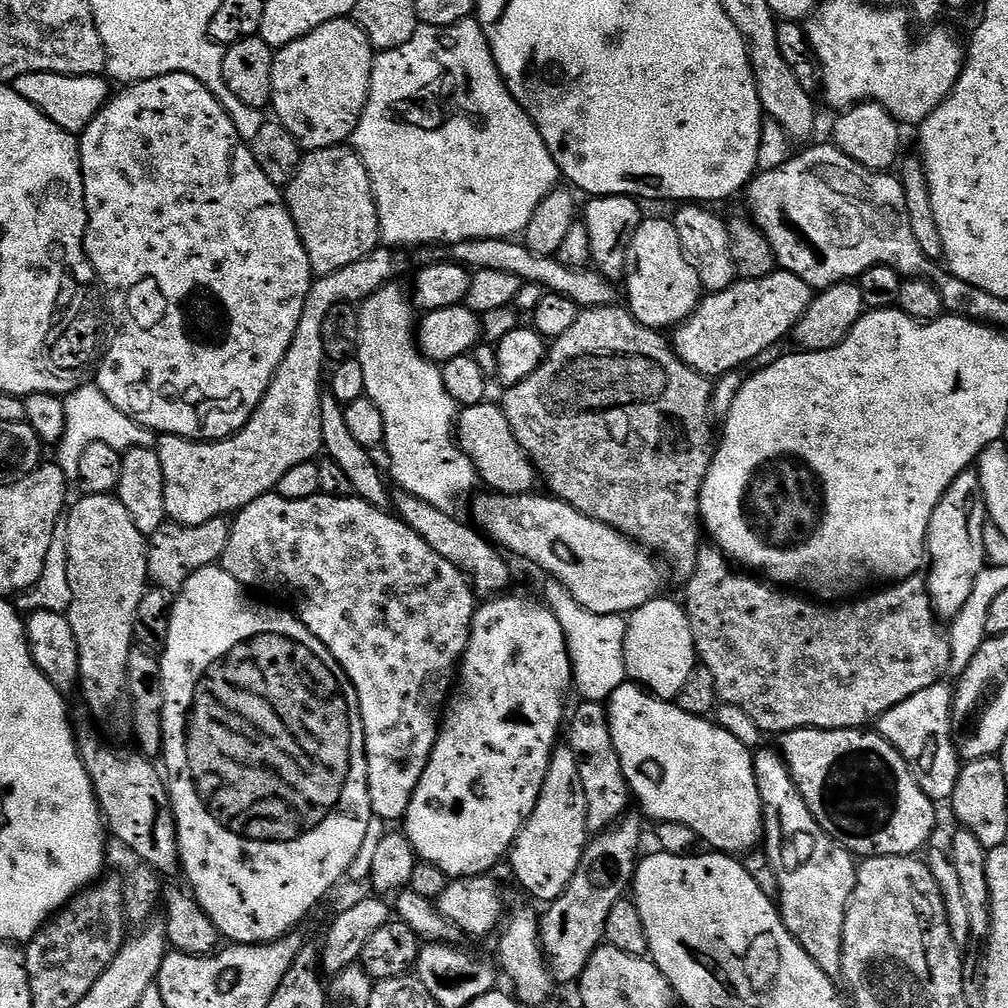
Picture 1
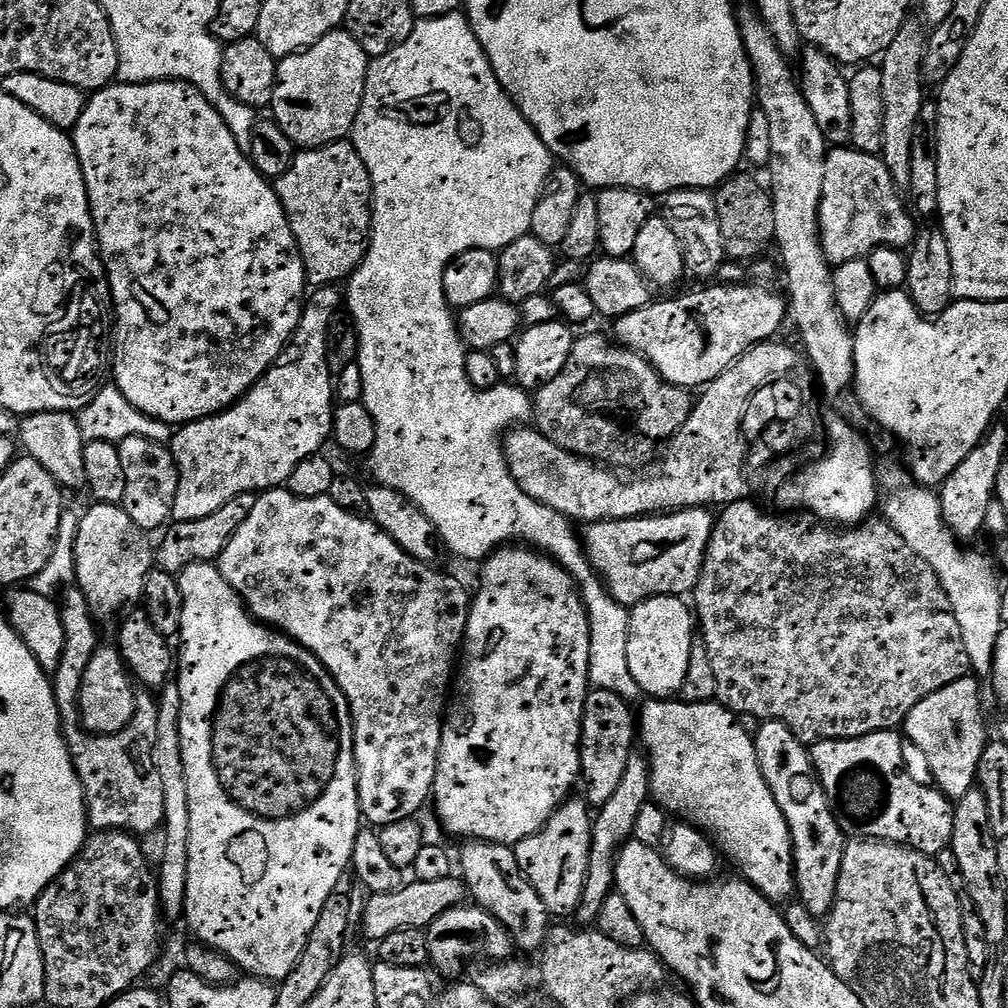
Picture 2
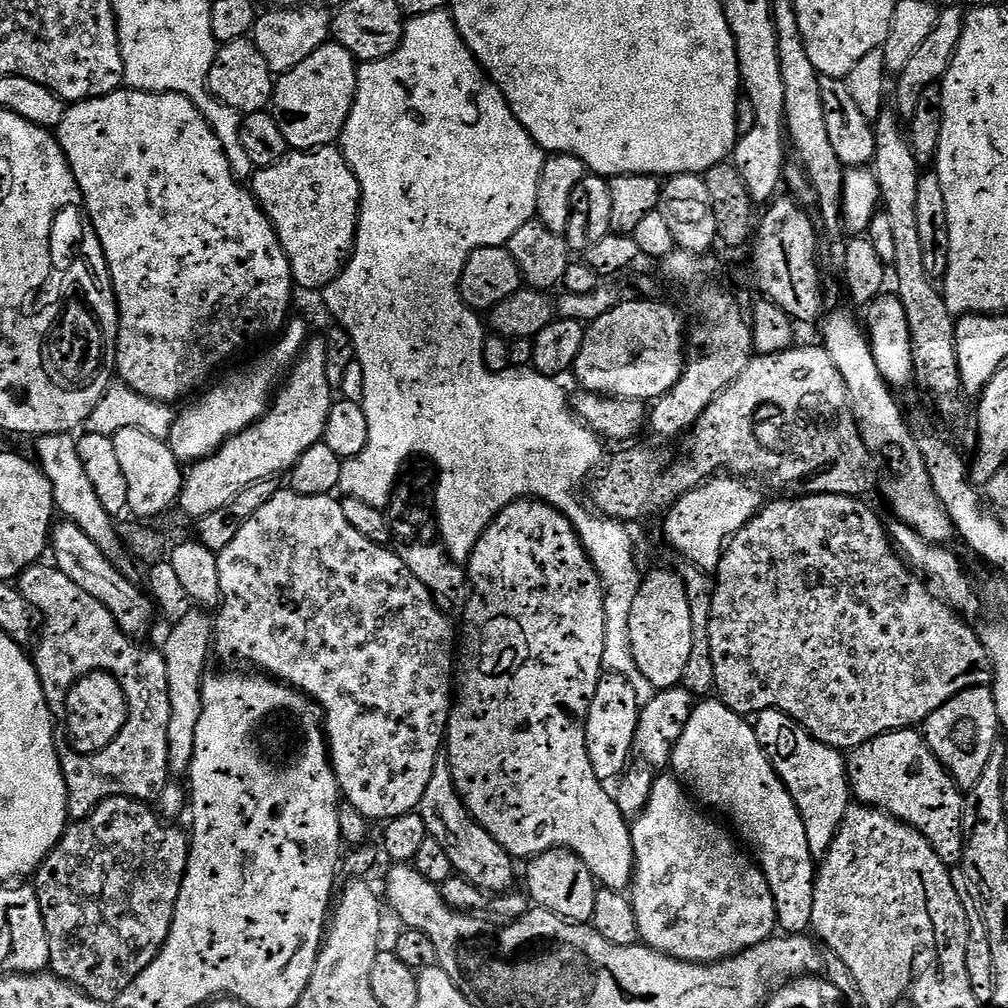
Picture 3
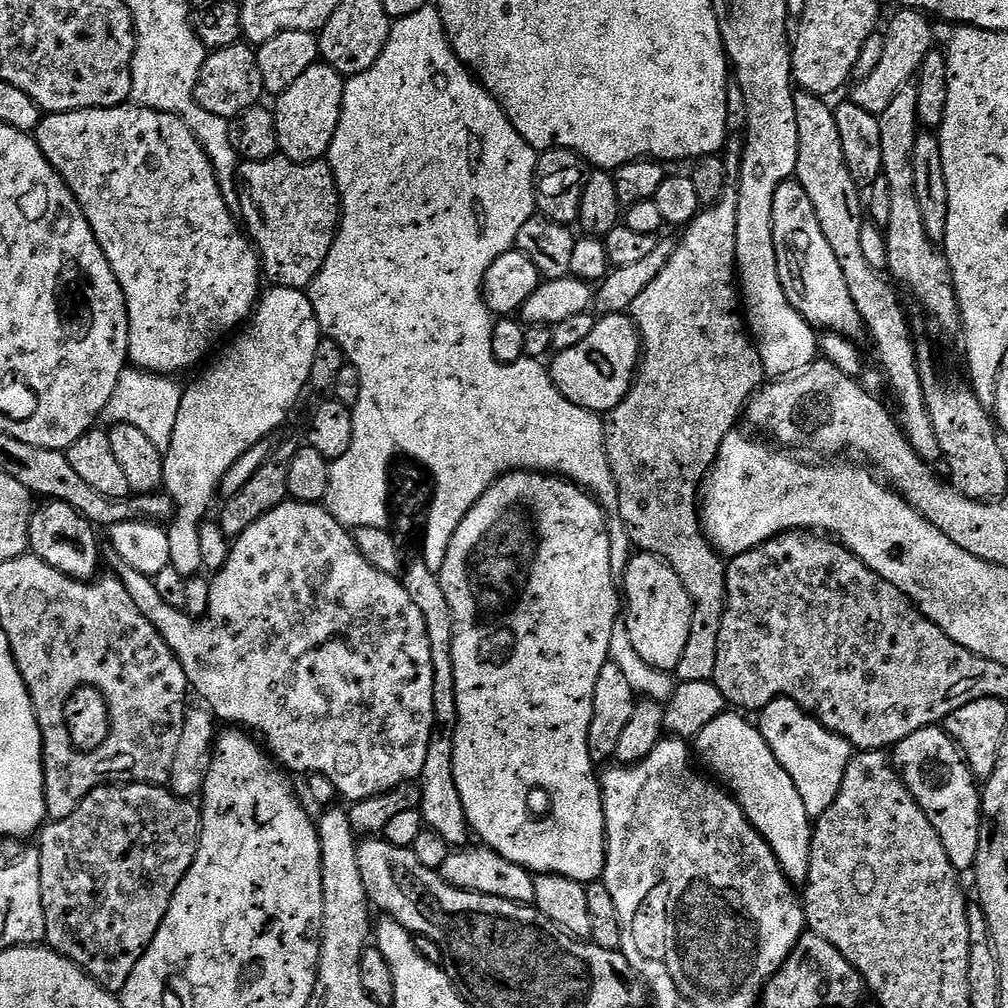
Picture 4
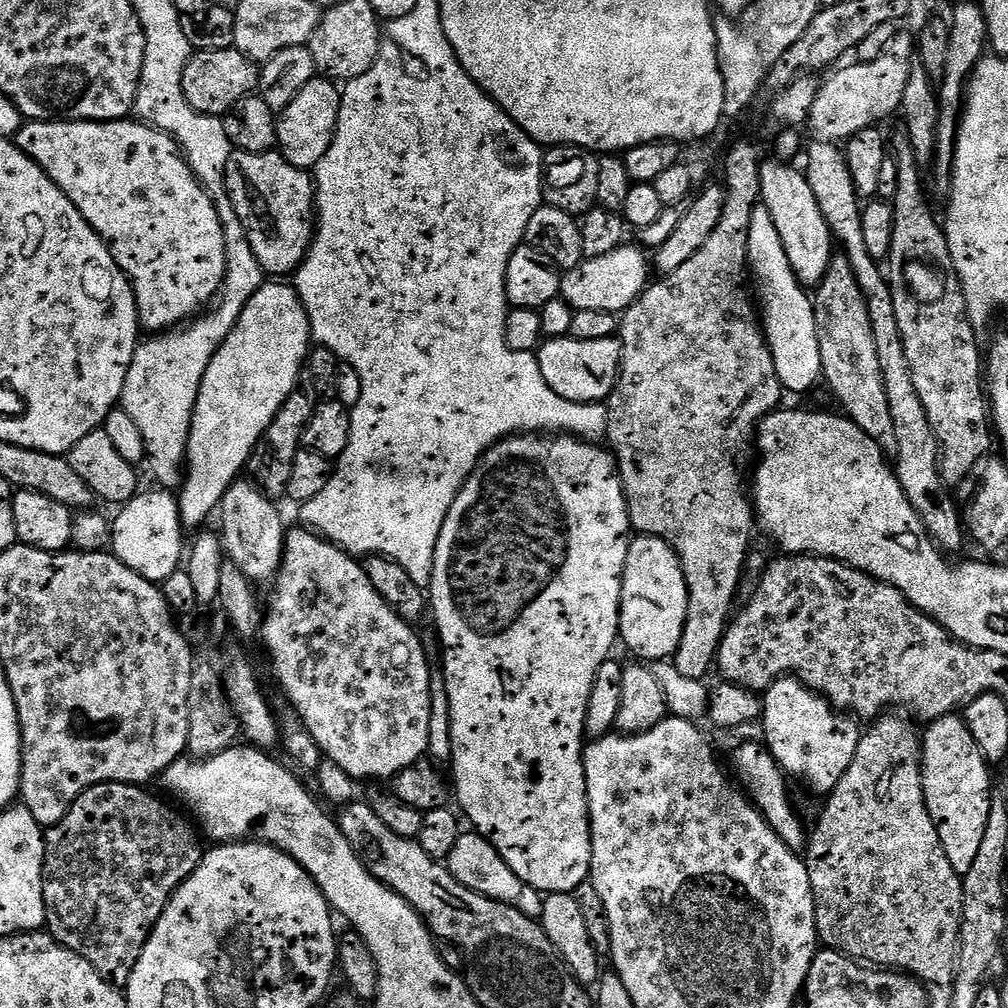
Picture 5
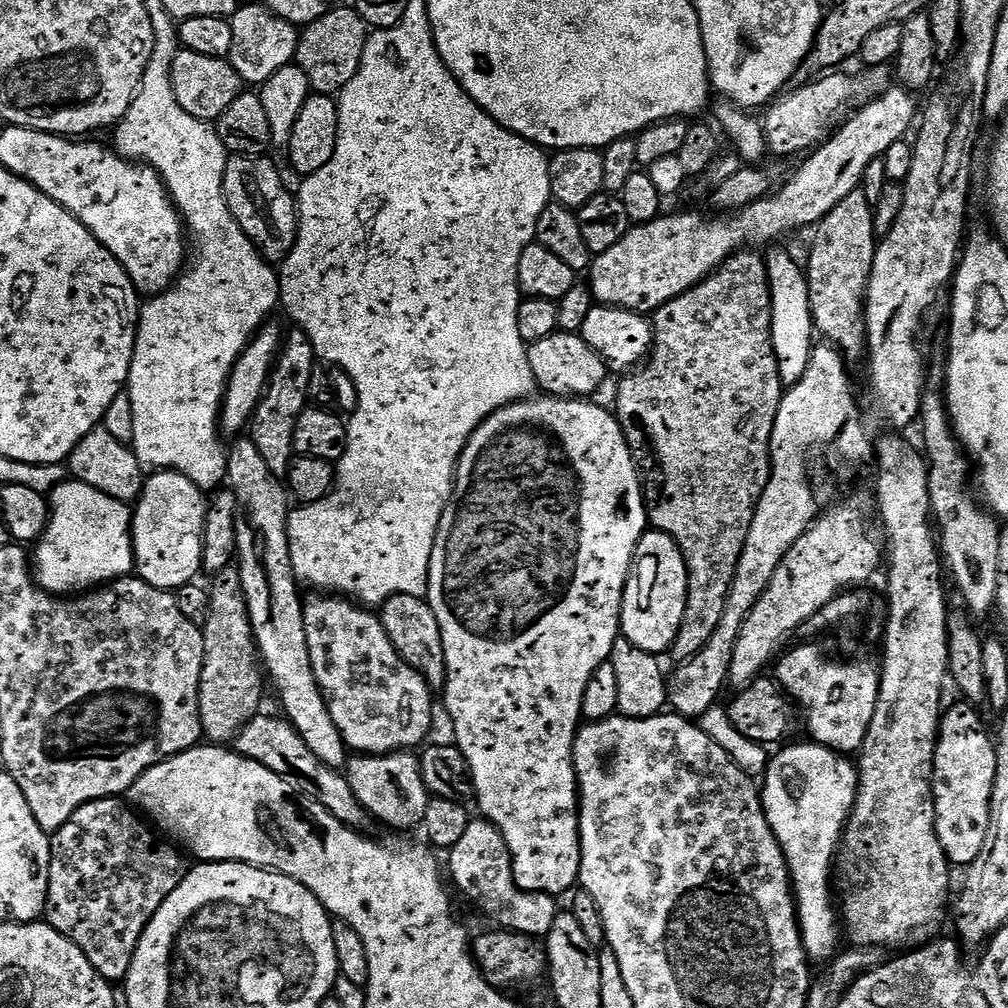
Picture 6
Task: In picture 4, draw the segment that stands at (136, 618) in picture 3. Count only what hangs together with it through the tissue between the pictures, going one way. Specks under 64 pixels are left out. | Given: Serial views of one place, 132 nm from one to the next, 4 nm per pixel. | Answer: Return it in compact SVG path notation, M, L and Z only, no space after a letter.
M49 500L41 505L41 508L39 505L33 511L28 531L31 555L37 556L42 562L54 566L62 574L72 576L75 580L91 581L101 571L100 562L102 566L100 544L96 541L97 529L78 510L74 510L74 506L66 502Z

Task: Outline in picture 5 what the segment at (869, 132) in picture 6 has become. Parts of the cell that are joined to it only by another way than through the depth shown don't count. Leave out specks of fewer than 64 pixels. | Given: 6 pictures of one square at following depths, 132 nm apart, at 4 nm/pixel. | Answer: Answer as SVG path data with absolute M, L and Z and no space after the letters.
M622 246L618 250L610 250L610 254L602 254L602 258L583 259L576 268L567 269L560 277L559 299L563 300L573 312L582 310L598 310L599 312L611 312L622 314L637 300L649 283L648 268L650 272L650 260L643 256L636 248Z

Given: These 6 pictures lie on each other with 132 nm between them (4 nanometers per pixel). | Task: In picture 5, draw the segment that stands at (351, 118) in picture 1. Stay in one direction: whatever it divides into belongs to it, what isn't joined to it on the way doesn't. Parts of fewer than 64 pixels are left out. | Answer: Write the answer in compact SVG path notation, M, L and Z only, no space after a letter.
M317 78L306 82L294 102L279 113L276 121L276 143L281 156L294 166L305 170L315 169L316 163L330 150L336 133L341 89L327 78Z

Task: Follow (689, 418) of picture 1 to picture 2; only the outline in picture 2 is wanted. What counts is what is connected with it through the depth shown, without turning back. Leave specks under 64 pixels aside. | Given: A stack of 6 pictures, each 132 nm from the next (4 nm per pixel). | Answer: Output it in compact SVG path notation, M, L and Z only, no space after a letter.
M584 336L573 343L562 374L535 393L534 424L563 452L625 470L684 425L694 400L688 397L689 389L667 384L643 356L623 346L612 348L613 341L609 340Z

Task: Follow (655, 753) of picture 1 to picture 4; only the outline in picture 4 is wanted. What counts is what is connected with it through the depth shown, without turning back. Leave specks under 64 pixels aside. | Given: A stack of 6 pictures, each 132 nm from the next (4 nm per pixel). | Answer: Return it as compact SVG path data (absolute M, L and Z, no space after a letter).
M726 710L714 718L706 730L695 736L695 755L699 763L704 763L713 772L711 775L735 798L758 834L762 834L786 878L793 885L803 885L810 870L813 821L806 814L806 806L802 806L798 790L794 790L794 782L790 782L790 774L782 770L778 758L774 758L770 746L766 746L766 738L762 738L759 727L740 716L743 715Z

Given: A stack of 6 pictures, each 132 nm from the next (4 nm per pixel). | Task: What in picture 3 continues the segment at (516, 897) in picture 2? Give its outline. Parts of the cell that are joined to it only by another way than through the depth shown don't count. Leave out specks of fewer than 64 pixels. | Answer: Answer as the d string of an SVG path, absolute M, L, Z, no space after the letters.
M440 758L436 761L430 782L422 793L418 811L422 822L426 822L428 836L446 849L453 869L473 888L481 893L492 892L491 894L504 894L511 889L508 887L516 880L516 868L512 865L515 864L514 857L472 817L456 788L454 774L447 759Z

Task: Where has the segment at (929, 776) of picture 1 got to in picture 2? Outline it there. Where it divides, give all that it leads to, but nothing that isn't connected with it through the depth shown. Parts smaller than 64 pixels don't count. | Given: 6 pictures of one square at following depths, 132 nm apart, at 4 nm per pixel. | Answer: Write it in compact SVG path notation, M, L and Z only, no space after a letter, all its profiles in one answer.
M972 674L963 676L961 680L950 682L950 686L942 686L942 690L922 698L922 702L918 702L914 710L910 710L902 725L907 743L911 747L913 744L924 755L924 760L936 779L935 787L953 802L973 791L984 745L990 740L990 735L984 729L984 704L980 701L980 684L975 678L977 679Z

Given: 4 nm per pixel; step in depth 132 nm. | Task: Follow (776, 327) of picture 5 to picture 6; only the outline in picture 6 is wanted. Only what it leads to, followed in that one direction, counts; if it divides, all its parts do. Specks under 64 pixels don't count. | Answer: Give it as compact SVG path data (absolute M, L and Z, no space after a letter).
M775 248L766 256L768 285L772 291L772 345L776 351L780 381L785 386L791 386L800 381L802 374L806 374L814 347L814 325L805 269L796 265L795 258L786 249Z

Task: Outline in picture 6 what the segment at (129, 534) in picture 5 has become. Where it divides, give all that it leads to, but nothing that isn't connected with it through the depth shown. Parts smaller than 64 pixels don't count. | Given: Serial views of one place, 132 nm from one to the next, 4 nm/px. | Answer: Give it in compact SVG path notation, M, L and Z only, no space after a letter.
M157 472L145 479L132 514L135 571L141 580L155 588L175 590L193 583L199 577L196 575L201 575L208 505L204 491L182 474Z

